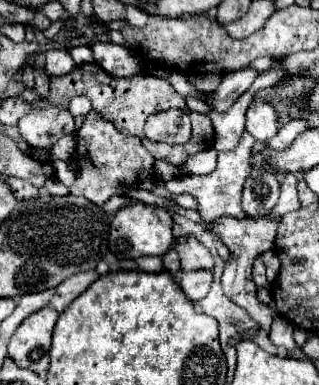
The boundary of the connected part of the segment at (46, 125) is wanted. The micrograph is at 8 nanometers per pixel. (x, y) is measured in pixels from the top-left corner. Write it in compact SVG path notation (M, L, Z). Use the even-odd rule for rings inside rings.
M40 96L38 102L32 102L30 114L18 120L18 130L28 146L40 150L48 150L60 136L76 132L70 110L48 106L44 102L44 96ZM42 104L46 108L42 108Z

